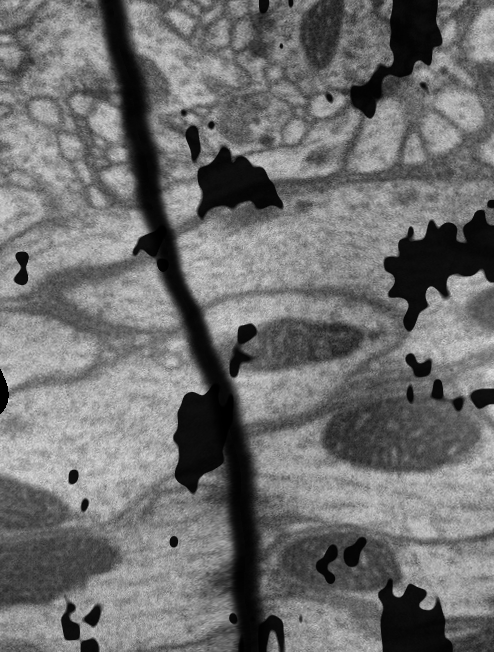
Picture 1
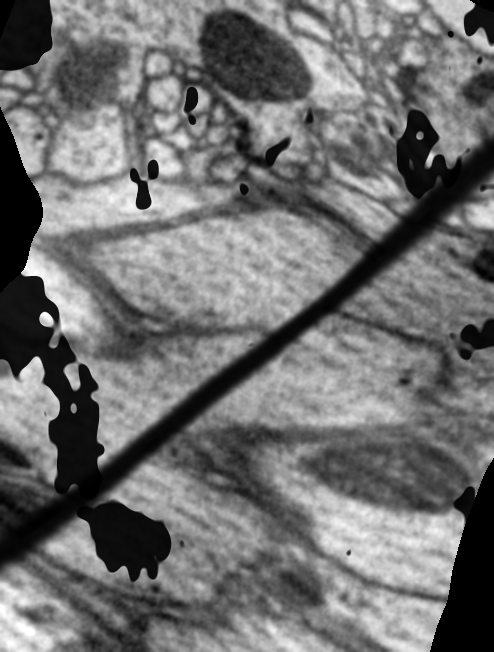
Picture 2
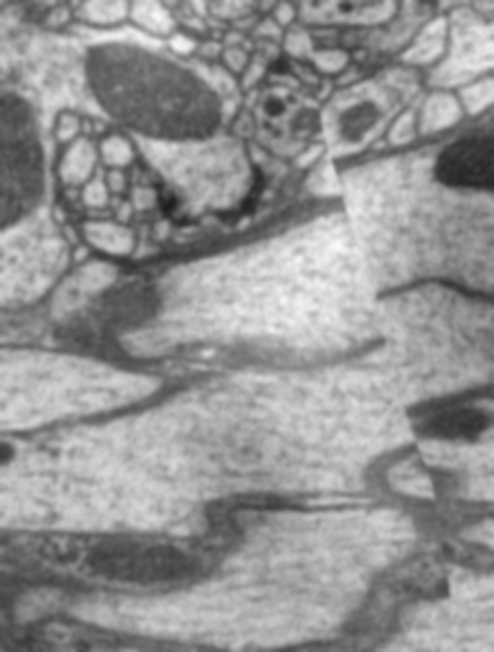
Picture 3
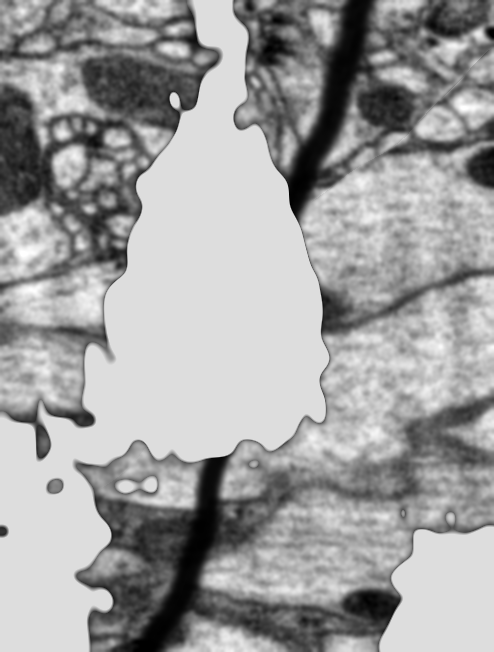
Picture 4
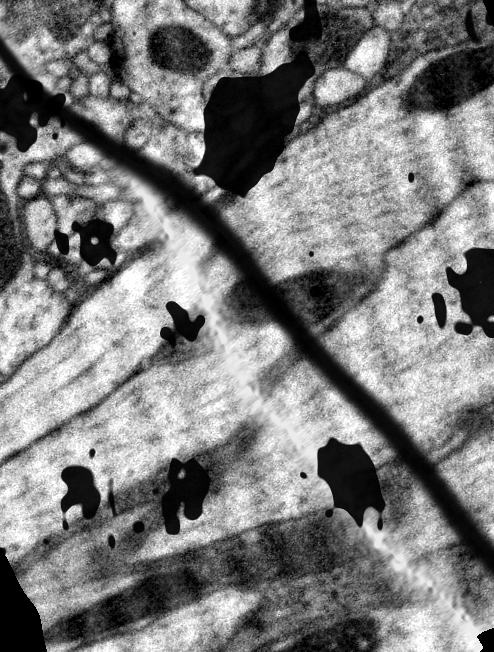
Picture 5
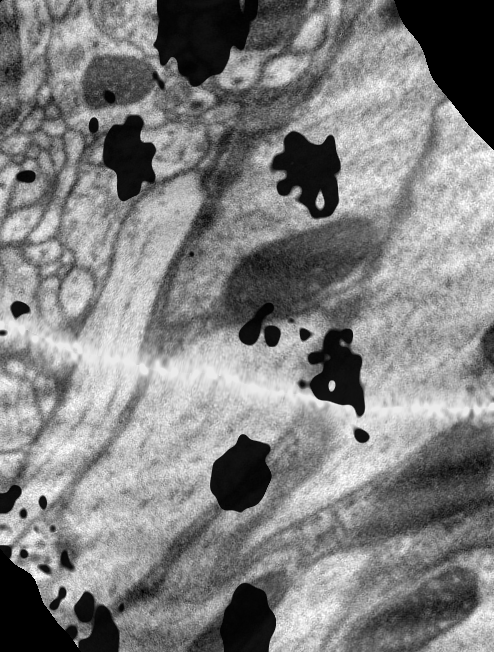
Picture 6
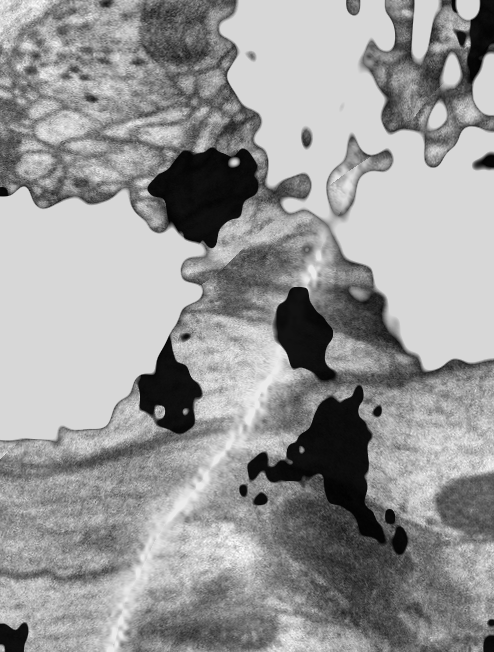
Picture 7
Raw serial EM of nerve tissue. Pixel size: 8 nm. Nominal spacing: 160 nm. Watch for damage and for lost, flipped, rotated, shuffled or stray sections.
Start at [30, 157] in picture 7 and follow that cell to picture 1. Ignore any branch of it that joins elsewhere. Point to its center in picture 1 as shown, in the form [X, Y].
[109, 126]

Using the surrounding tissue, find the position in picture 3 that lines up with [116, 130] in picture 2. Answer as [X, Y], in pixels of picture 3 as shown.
[42, 215]

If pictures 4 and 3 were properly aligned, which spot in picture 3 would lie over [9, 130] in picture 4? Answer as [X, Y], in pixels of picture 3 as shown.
[21, 126]

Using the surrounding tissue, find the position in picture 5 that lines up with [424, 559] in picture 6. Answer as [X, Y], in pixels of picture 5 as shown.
[363, 593]

